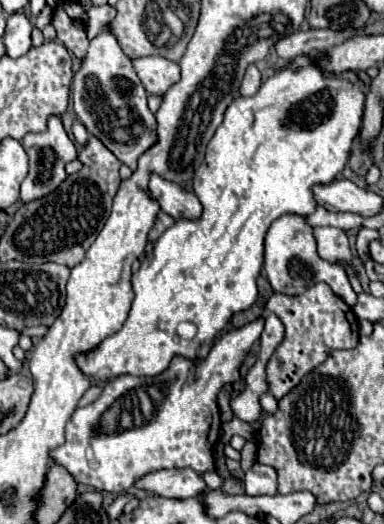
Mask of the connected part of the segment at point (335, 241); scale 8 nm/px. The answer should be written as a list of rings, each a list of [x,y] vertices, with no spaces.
[[[318,226],[314,228],[314,238],[318,242],[318,254],[328,260],[328,262],[338,262],[346,260],[350,262],[352,252],[350,252],[350,242],[344,230],[332,228],[332,226]]]

